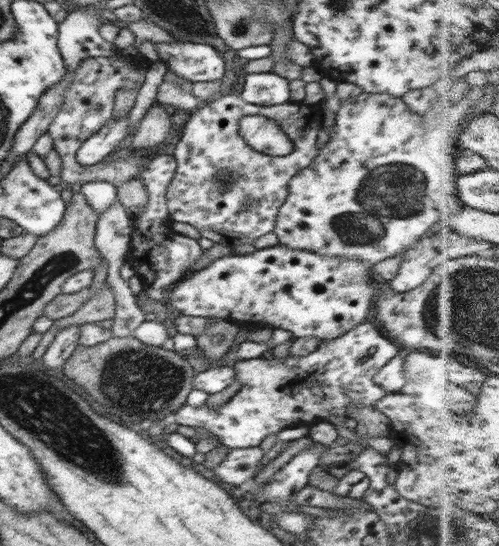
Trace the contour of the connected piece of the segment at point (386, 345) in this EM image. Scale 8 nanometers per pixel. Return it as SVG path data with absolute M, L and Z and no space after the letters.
M365 321L341 337L320 341L316 350L305 356L239 360L233 363L236 380L242 383L237 394L217 410L185 403L174 413L176 422L205 428L229 448L247 448L259 446L267 435L290 426L310 426L330 415L347 415L348 407L372 405L388 394L375 383L374 375L399 351L381 333L377 325Z

